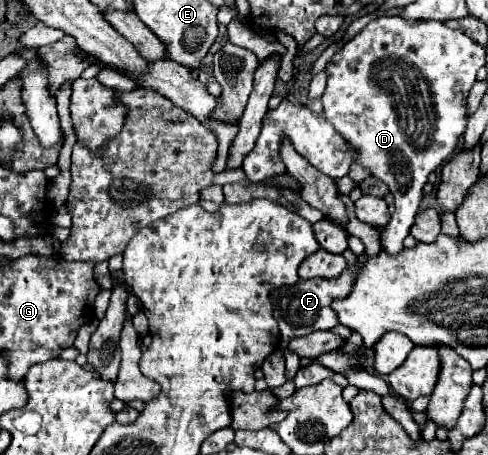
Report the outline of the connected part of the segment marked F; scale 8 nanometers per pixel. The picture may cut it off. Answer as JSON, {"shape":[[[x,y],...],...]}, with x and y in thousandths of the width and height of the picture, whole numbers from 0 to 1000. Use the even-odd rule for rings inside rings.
{"shape":[[[736,560],[727,582],[715,582],[691,613],[613,613],[605,626],[592,631],[576,631],[568,640],[555,644],[555,662],[559,662],[559,697],[572,710],[576,723],[576,758],[572,767],[584,780],[584,798],[588,798],[588,833],[596,837],[613,811],[613,785],[605,785],[605,776],[596,776],[596,767],[588,767],[588,749],[596,749],[596,741],[621,741],[633,736],[641,727],[674,727],[682,723],[695,705],[678,679],[678,662],[686,657],[703,657],[711,644],[719,644],[719,626],[727,622],[727,600],[736,600],[736,591],[748,582],[752,560]]]}

